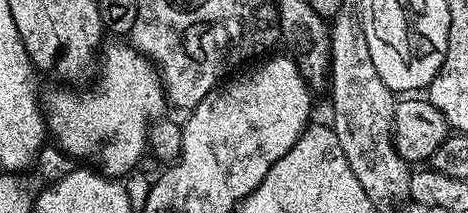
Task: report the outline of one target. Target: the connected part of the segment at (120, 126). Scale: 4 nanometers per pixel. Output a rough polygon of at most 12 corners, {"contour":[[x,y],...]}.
{"contour":[[102,48],[99,83],[44,94],[72,160],[124,177],[168,110],[155,64]]}

